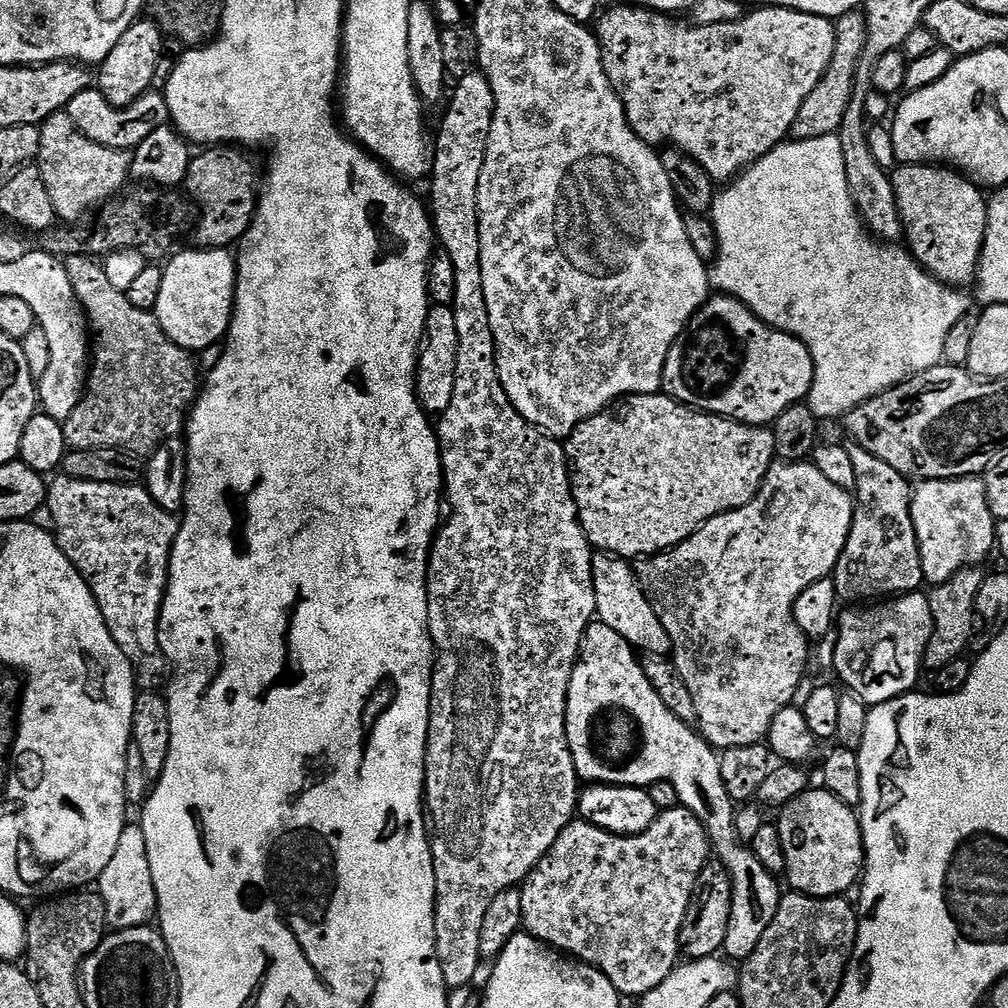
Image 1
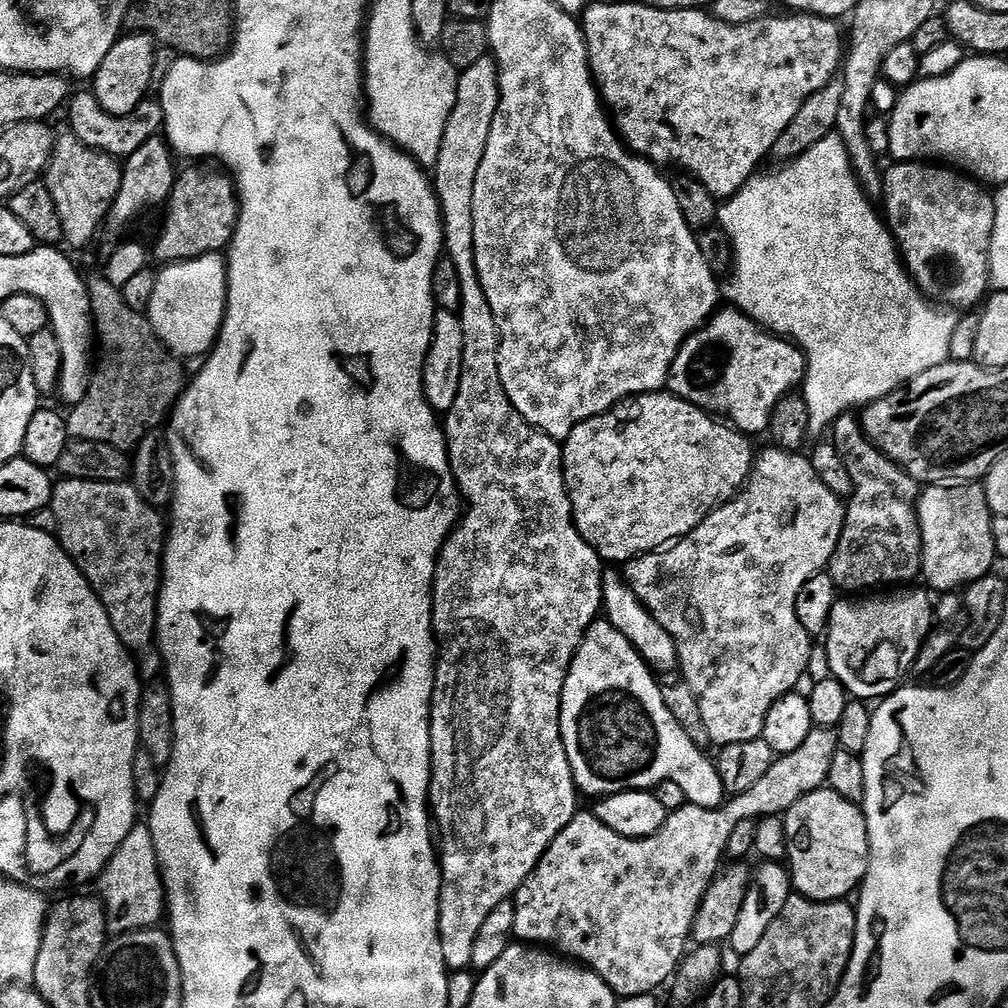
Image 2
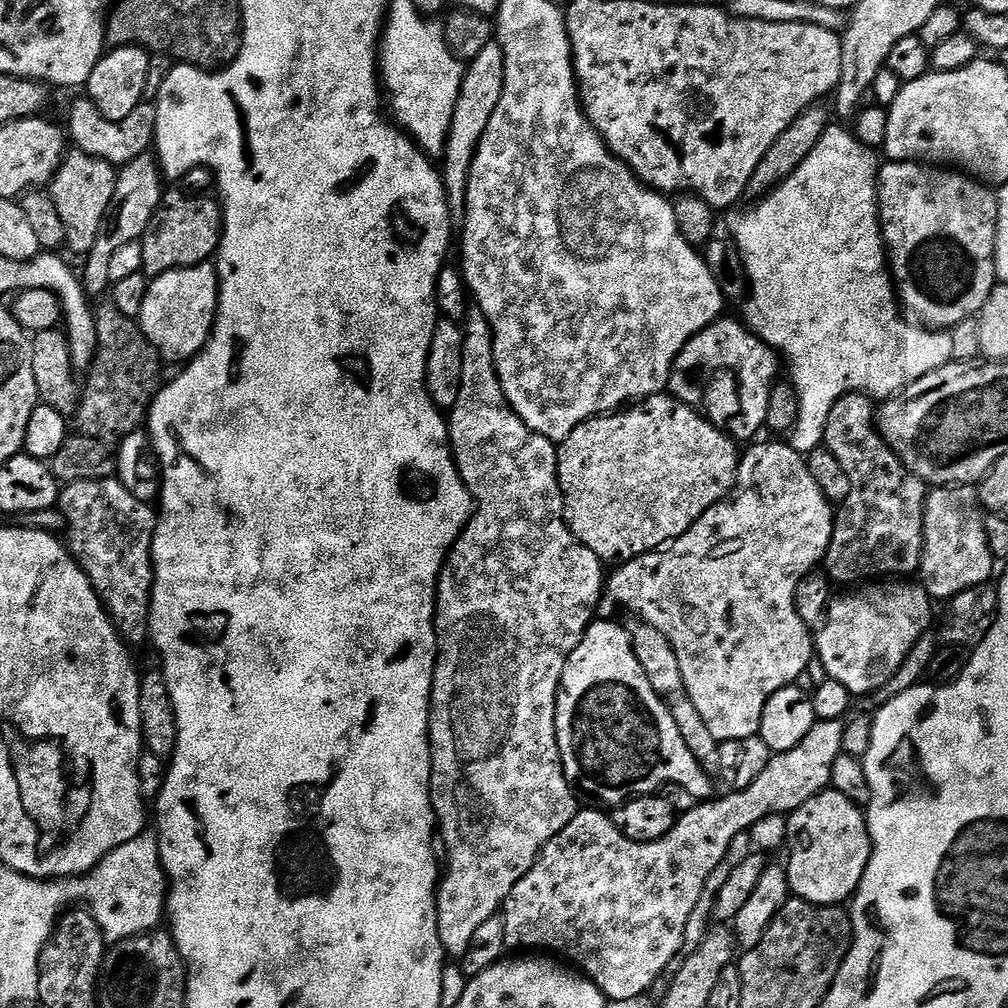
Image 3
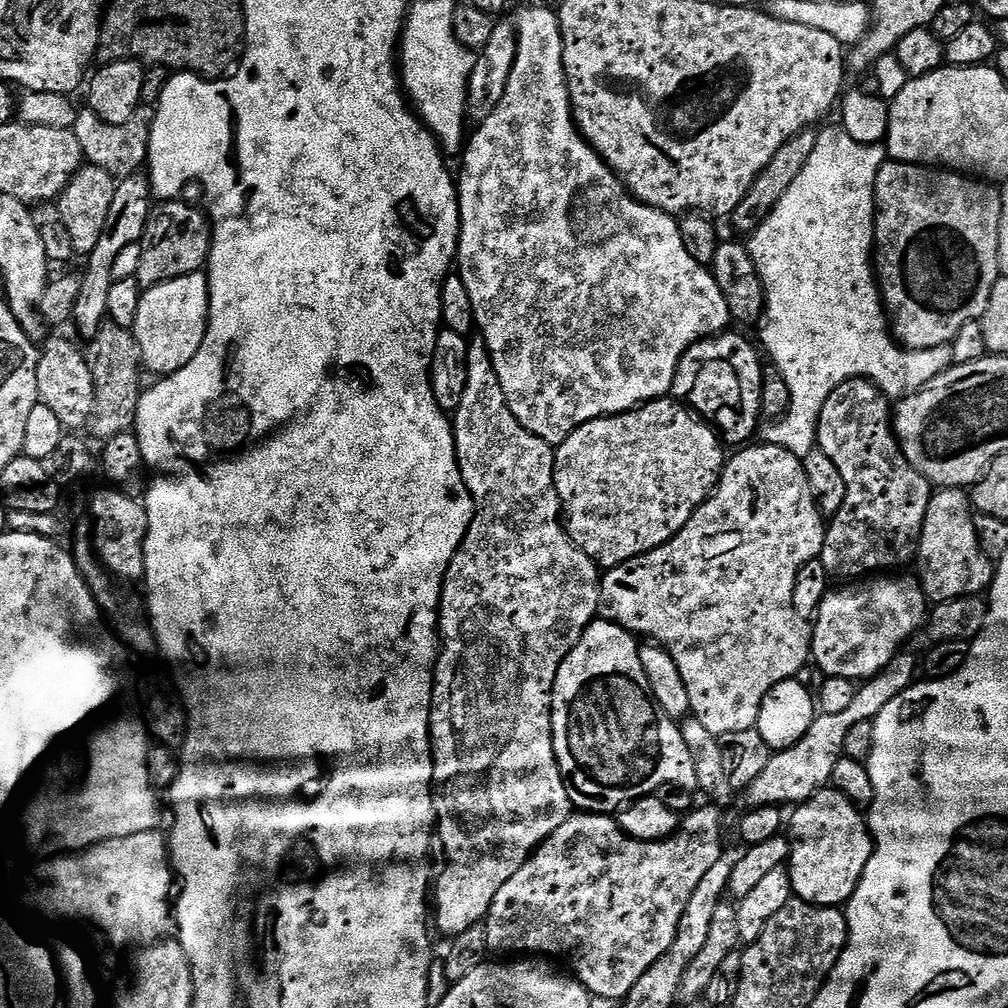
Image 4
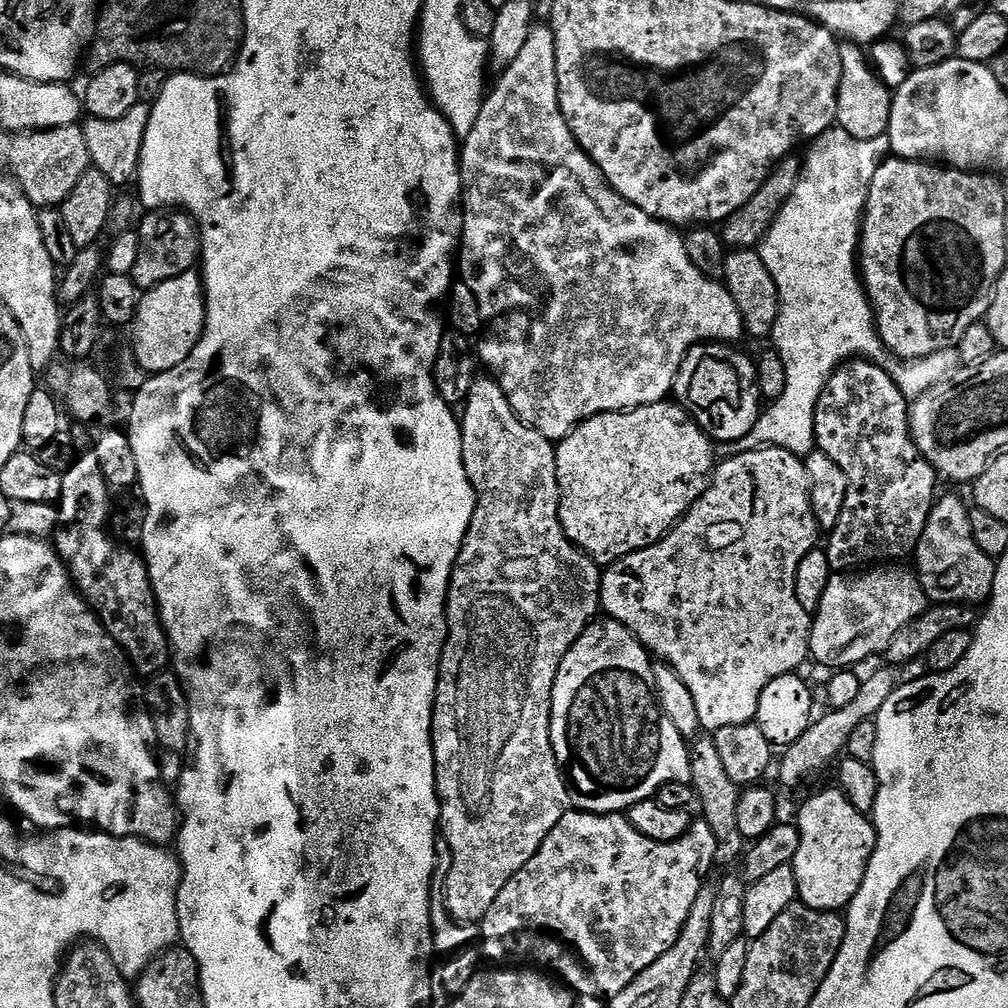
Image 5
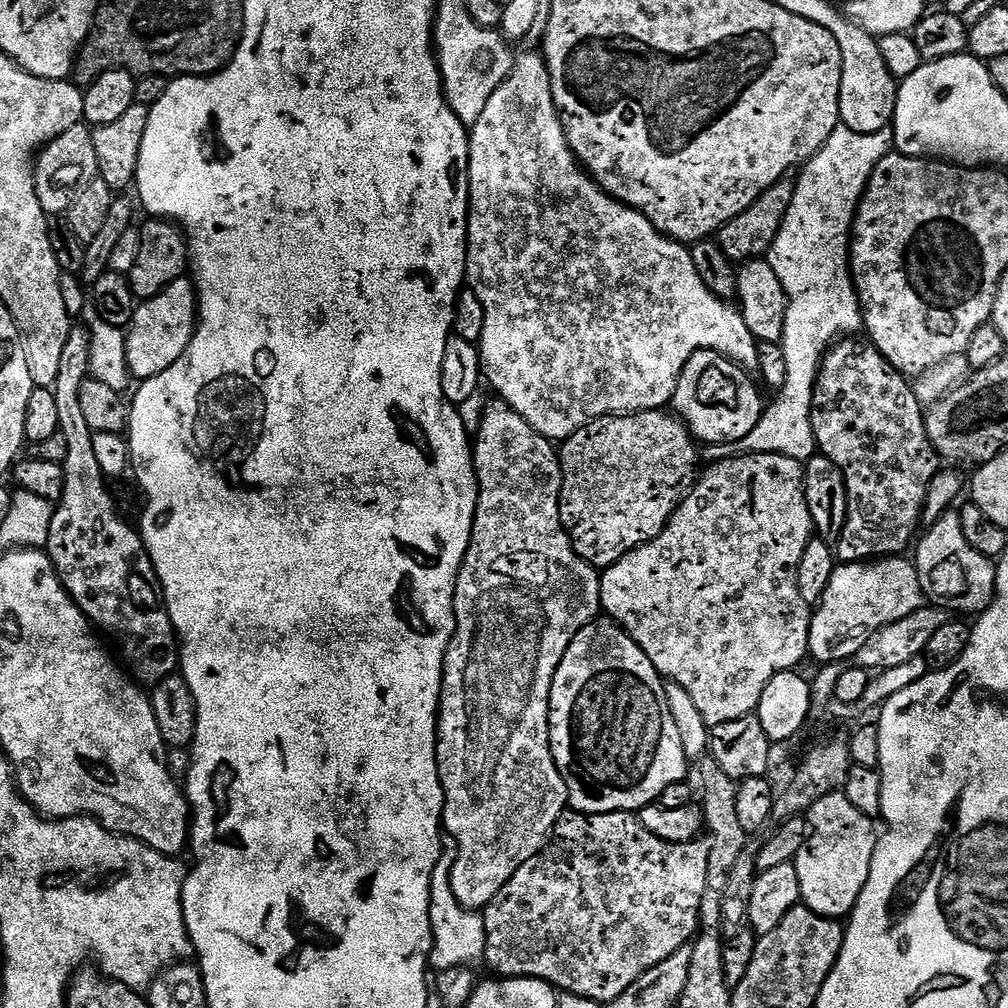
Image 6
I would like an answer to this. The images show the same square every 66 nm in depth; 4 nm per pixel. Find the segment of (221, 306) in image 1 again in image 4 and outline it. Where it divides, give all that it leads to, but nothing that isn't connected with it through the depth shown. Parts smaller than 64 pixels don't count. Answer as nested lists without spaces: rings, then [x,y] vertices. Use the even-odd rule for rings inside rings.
[[[203,271],[186,274],[182,278],[174,278],[170,282],[162,282],[158,286],[147,289],[142,298],[142,306],[138,306],[138,318],[132,331],[140,347],[140,363],[145,369],[156,374],[167,374],[182,370],[198,354],[198,346],[202,346],[202,338],[208,329],[208,277]]]

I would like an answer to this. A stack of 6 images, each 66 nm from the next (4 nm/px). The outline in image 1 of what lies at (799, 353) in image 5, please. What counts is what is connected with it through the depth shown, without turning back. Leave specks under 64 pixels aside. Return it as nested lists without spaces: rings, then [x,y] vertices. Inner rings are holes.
[[[839,135],[810,138],[809,140],[793,140],[778,145],[770,150],[755,164],[744,169],[725,190],[717,191],[716,200],[712,204],[710,219],[718,234],[718,256],[710,268],[710,284],[717,293],[733,296],[740,300],[750,311],[779,332],[788,332],[798,338],[810,350],[810,358],[814,362],[814,382],[808,391],[806,402],[817,420],[839,421],[848,415],[862,402],[874,398],[887,388],[894,388],[904,383],[909,376],[917,376],[936,367],[944,359],[943,346],[947,335],[955,324],[969,315],[968,300],[961,289],[950,288],[935,280],[921,264],[916,261],[911,251],[900,246],[889,246],[872,235],[864,226],[864,220],[856,210],[856,203],[850,194],[850,186],[846,182],[846,158],[842,158],[842,142]]]

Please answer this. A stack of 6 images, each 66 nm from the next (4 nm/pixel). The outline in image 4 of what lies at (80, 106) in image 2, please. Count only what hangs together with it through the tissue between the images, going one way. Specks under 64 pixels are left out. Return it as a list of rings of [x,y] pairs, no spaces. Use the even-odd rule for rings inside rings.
[[[142,106],[130,118],[130,122],[121,124],[102,122],[102,118],[98,118],[98,114],[91,110],[80,110],[76,113],[71,130],[82,146],[82,154],[87,163],[106,170],[106,174],[116,177],[117,180],[124,180],[127,176],[137,175],[147,165],[154,117],[156,109],[152,106]]]

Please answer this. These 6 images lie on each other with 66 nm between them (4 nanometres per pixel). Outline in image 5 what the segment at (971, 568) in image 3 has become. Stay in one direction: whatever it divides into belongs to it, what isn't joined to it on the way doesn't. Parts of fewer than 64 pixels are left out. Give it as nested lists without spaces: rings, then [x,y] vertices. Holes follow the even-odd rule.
[[[944,496],[933,503],[926,530],[914,553],[914,571],[922,582],[925,597],[933,605],[980,606],[991,597],[997,561],[978,550],[970,530],[970,508],[960,496]]]

